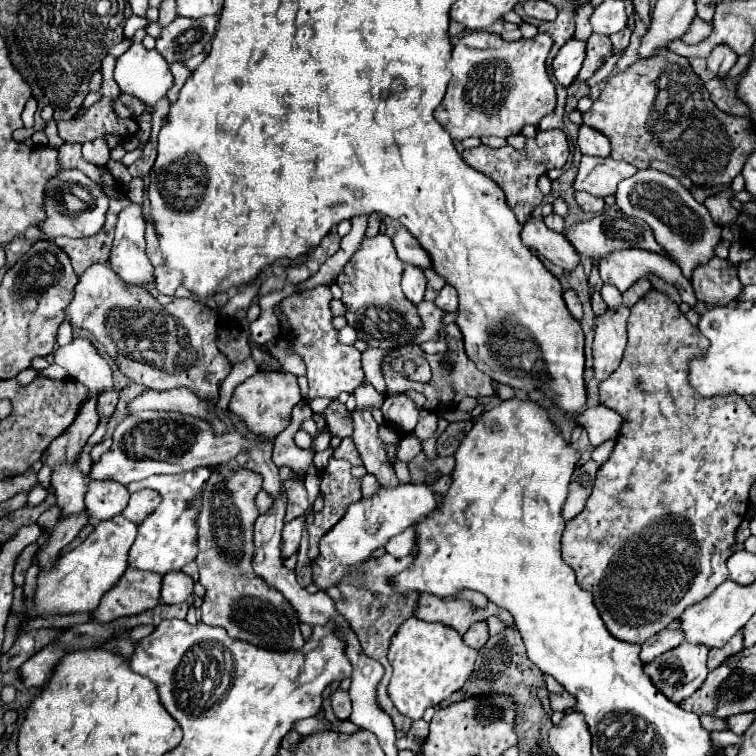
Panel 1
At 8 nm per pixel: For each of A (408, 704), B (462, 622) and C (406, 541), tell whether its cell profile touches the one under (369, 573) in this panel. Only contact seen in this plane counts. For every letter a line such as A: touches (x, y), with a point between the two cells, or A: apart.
A: touches (391, 671)
B: touches (416, 603)
C: touches (397, 557)

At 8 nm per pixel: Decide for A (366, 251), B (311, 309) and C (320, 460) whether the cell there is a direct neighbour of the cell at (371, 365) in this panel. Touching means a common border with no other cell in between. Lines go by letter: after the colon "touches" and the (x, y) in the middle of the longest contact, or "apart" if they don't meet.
A: touches (379, 348)
B: touches (362, 367)
C: apart

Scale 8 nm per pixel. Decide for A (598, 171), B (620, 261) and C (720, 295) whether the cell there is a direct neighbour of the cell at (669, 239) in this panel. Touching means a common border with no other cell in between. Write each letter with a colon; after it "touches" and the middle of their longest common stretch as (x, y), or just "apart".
A: touches (624, 179)
B: touches (678, 266)
C: touches (698, 266)

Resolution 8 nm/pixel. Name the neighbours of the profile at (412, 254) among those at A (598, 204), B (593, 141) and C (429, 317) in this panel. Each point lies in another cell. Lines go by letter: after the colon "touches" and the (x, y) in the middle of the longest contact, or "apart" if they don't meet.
A: apart
B: apart
C: apart

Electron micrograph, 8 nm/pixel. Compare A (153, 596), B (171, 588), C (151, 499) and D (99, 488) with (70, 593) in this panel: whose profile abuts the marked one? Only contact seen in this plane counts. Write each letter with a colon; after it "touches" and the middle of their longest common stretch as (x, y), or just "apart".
A: touches (109, 589)
B: apart
C: touches (129, 519)
D: touches (108, 519)

